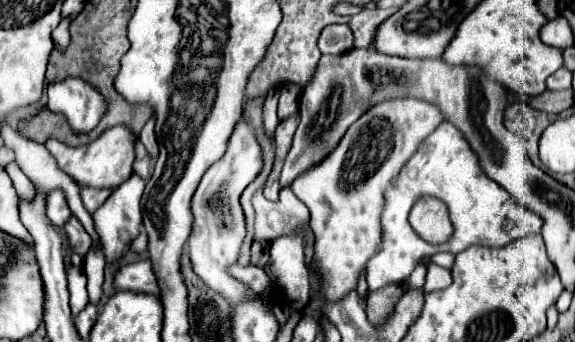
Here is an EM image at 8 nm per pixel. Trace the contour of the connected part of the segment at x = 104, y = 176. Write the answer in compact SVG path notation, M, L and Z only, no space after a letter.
M113 127L111 131L103 131L103 135L89 145L69 147L69 145L59 143L57 139L49 139L45 147L57 159L59 169L65 171L71 179L75 179L77 185L95 187L95 189L115 189L133 173L131 165L135 159L135 153L133 153L135 141L137 137L127 127Z

